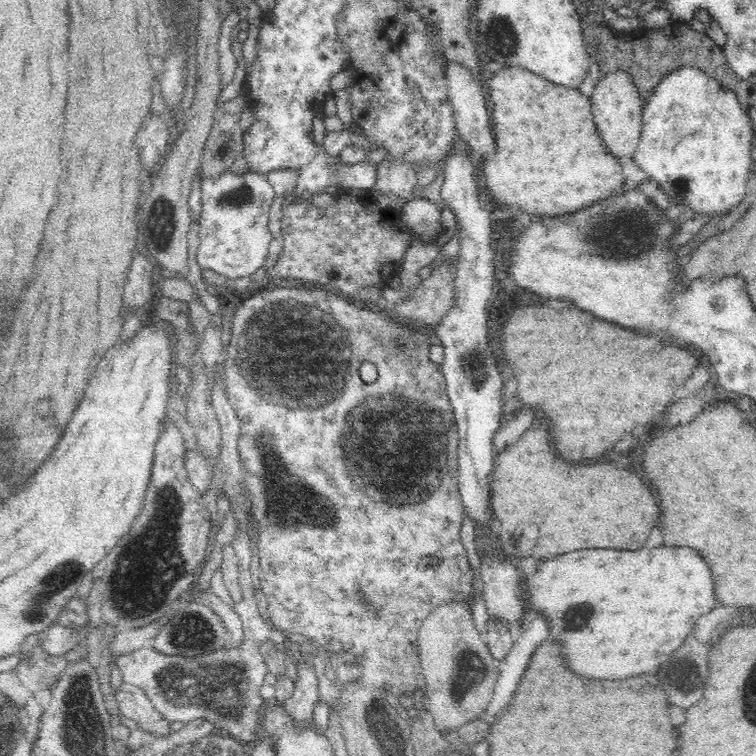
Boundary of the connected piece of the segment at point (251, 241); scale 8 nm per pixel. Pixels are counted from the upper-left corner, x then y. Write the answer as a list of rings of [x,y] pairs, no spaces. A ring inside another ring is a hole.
[[[226,170],[218,178],[201,180],[202,212],[199,219],[199,247],[197,249],[197,262],[200,268],[214,270],[229,279],[250,277],[268,256],[268,244],[273,236],[269,229],[268,212],[270,212],[276,193],[269,183],[266,174],[259,172],[245,172],[240,175]]]

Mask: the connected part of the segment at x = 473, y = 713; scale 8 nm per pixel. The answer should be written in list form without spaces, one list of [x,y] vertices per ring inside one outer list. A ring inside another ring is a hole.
[[[458,602],[438,606],[428,618],[434,626],[420,628],[420,660],[428,690],[425,705],[436,728],[442,733],[459,730],[463,724],[486,711],[488,702],[493,698],[492,684],[496,684],[499,677],[499,661],[492,660],[491,652],[484,644],[484,636],[480,638],[476,628],[472,630],[472,612],[468,612],[468,608],[470,606]],[[464,664],[470,664],[468,672],[464,672]],[[458,668],[462,668],[462,672]]]

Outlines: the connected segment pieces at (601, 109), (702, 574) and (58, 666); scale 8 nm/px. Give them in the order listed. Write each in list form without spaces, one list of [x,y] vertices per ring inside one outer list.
[[[624,71],[611,72],[611,74],[601,76],[598,84],[594,87],[591,102],[593,121],[598,128],[600,139],[606,146],[607,152],[616,156],[618,160],[633,158],[641,138],[641,116],[645,99],[638,93],[632,77]]]
[[[692,548],[652,550],[576,550],[542,560],[532,576],[524,577],[528,610],[546,617],[549,634],[562,644],[562,654],[576,676],[582,678],[630,678],[658,670],[672,650],[692,634],[696,618],[714,606],[714,580],[708,564]]]
[[[39,644],[31,653],[21,654],[21,659],[14,670],[22,685],[36,694],[42,689],[52,691],[60,674],[65,673],[70,663],[66,654],[52,656]]]

